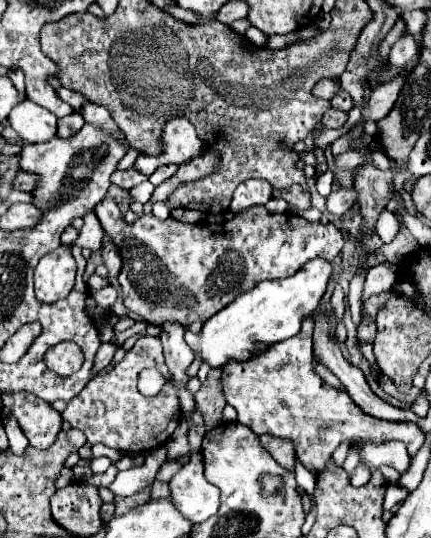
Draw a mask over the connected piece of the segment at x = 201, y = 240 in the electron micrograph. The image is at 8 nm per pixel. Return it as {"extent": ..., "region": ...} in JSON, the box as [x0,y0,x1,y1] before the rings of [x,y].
{"extent":[95,197,343,325],"region":[[[111,197],[99,201],[95,205],[95,213],[105,233],[115,241],[123,257],[119,283],[125,307],[153,325],[163,321],[177,321],[181,325],[189,325],[193,321],[205,323],[213,313],[227,307],[237,295],[249,291],[257,283],[265,279],[291,277],[299,271],[299,267],[315,257],[333,261],[343,247],[343,235],[333,223],[311,223],[293,213],[269,213],[265,207],[255,207],[255,211],[247,211],[247,215],[235,215],[221,225],[189,225],[171,217],[167,221],[159,221],[155,215],[143,217],[143,221],[129,225],[121,221],[119,207]]]}

